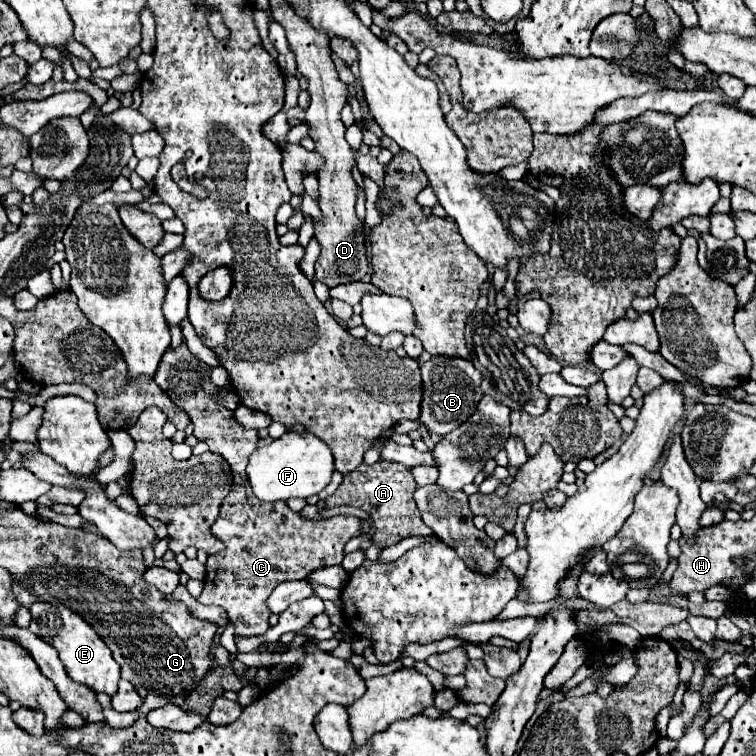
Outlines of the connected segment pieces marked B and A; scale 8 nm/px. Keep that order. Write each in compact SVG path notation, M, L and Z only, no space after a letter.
M439 355L431 357L421 367L421 379L423 379L423 399L421 399L419 419L437 435L445 435L457 429L461 423L465 423L473 415L477 403L483 397L479 389L481 373L473 367L473 363L465 359L449 359Z
M377 461L375 465L361 465L349 475L343 477L343 483L337 487L337 491L325 499L327 507L337 505L351 505L367 511L373 517L373 543L387 547L393 545L405 537L411 535L431 535L429 527L423 523L417 505L413 501L413 491L417 483L413 481L413 475L409 473L409 467L401 467L401 463L393 461Z

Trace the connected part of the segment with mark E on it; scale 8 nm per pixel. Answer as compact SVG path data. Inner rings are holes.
M35 603L31 607L31 625L29 631L33 631L37 637L53 645L59 653L59 659L63 661L69 677L77 683L87 685L95 693L107 693L113 697L117 693L119 683L119 665L115 663L109 647L101 641L101 637L85 623L79 615L69 611L65 605L51 605L51 603Z

